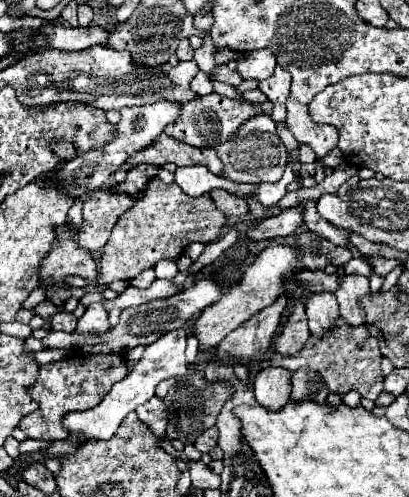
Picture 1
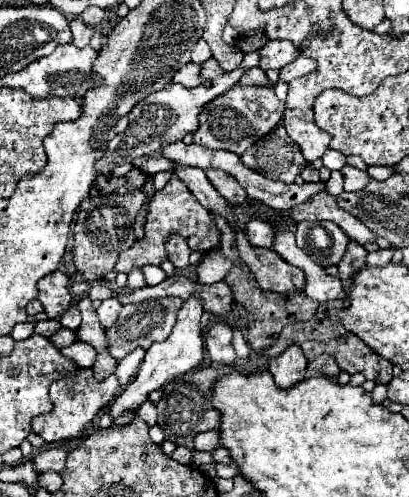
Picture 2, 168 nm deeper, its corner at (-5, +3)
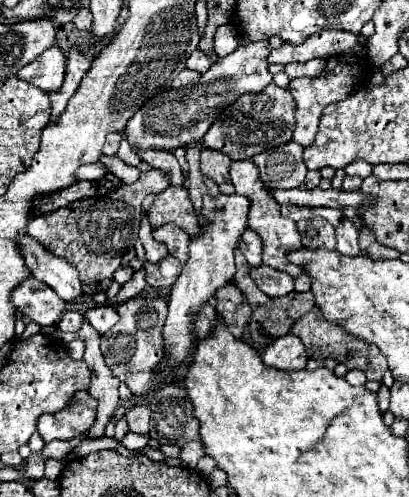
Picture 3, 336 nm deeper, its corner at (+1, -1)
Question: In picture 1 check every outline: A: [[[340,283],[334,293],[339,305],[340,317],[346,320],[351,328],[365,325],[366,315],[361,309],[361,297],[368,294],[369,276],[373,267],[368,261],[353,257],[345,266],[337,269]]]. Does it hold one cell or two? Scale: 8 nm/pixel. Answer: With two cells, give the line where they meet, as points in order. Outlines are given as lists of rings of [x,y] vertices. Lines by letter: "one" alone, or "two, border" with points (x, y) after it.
A: two, border (343, 267), (342, 270), (348, 274), (365, 273), (368, 276)

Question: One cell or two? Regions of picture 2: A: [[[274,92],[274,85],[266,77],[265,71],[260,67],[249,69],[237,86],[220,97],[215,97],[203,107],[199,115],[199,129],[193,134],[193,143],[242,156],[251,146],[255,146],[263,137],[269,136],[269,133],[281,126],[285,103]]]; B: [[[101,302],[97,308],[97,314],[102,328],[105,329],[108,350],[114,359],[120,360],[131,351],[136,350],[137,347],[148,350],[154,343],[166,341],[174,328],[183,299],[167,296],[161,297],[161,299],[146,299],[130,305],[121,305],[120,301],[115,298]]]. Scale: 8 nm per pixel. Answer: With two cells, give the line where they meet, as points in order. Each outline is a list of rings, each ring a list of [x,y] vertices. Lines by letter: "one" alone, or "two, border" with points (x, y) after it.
A: two, border (268, 82), (263, 84), (239, 84)
B: two, border (123, 305), (119, 310), (117, 319), (105, 329)

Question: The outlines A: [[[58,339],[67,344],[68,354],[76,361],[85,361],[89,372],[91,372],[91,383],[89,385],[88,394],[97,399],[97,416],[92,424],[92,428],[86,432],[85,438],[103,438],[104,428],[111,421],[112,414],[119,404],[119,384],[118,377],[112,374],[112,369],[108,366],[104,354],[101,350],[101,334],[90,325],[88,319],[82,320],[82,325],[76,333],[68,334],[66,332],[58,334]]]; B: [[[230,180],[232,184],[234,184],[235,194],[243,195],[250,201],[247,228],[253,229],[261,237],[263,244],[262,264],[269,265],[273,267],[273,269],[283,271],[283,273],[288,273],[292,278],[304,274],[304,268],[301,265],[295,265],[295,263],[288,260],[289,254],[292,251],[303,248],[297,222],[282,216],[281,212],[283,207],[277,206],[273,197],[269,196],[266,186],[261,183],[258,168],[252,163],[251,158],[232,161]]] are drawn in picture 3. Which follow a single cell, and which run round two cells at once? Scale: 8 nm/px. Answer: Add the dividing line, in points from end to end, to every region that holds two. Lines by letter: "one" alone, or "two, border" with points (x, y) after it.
A: two, border (66, 343), (78, 337), (84, 343), (83, 360)
B: one

